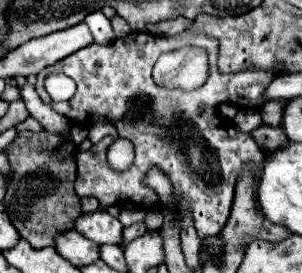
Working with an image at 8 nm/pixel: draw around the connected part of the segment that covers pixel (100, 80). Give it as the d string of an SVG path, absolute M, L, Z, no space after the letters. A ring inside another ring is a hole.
M131 33L125 39L115 39L109 45L91 43L77 53L61 59L59 63L43 69L37 75L37 93L45 103L51 103L49 93L45 91L45 79L51 73L65 73L77 83L77 93L63 103L53 103L55 111L65 115L77 125L93 123L111 123L119 135L135 143L135 165L127 171L113 171L107 165L105 149L111 145L113 137L107 135L89 151L78 151L75 155L77 176L74 189L79 197L97 197L101 207L117 205L121 201L133 201L135 205L145 207L145 211L159 207L159 195L145 185L145 175L149 169L161 169L171 185L177 209L191 213L195 231L199 239L217 237L225 227L231 205L235 197L235 185L241 169L251 163L261 165L265 153L257 147L249 133L235 129L229 121L221 119L217 107L221 103L245 103L243 95L251 109L263 105L263 89L277 75L275 71L249 69L241 73L219 73L217 71L217 41L203 35L179 33L175 37L155 37L147 33ZM185 45L197 45L207 51L209 57L209 77L203 87L195 91L167 89L153 81L151 69L161 53L181 49Z

